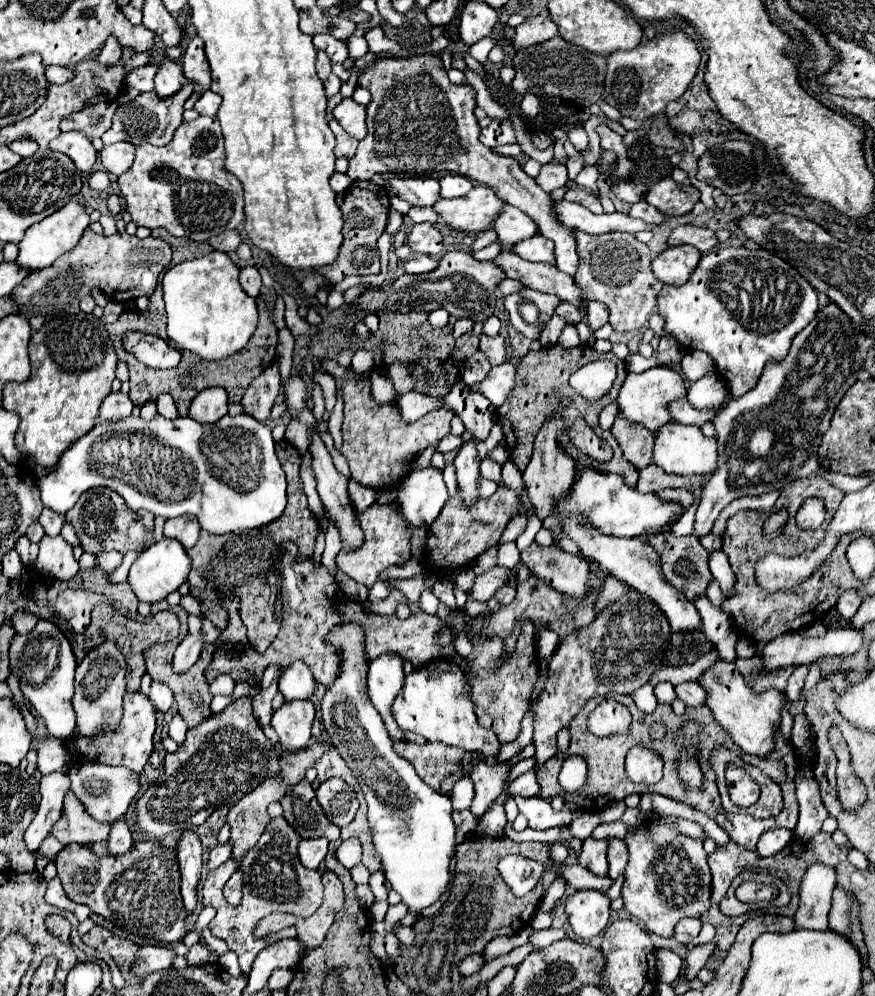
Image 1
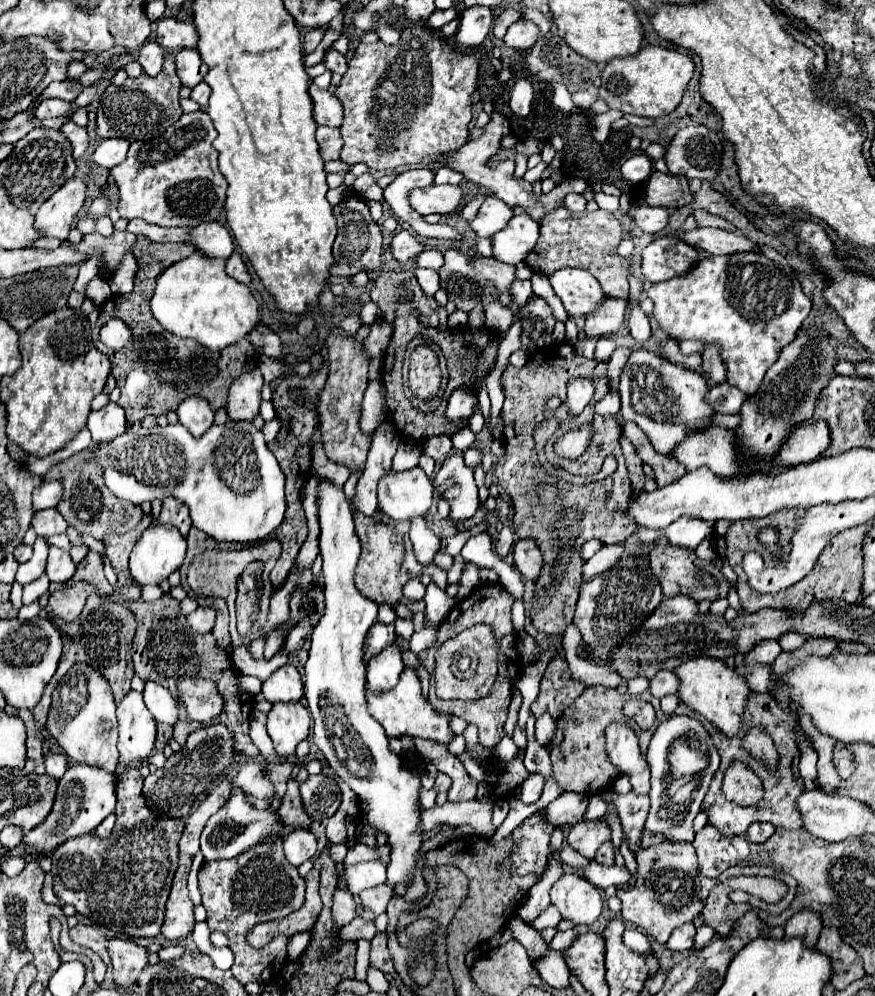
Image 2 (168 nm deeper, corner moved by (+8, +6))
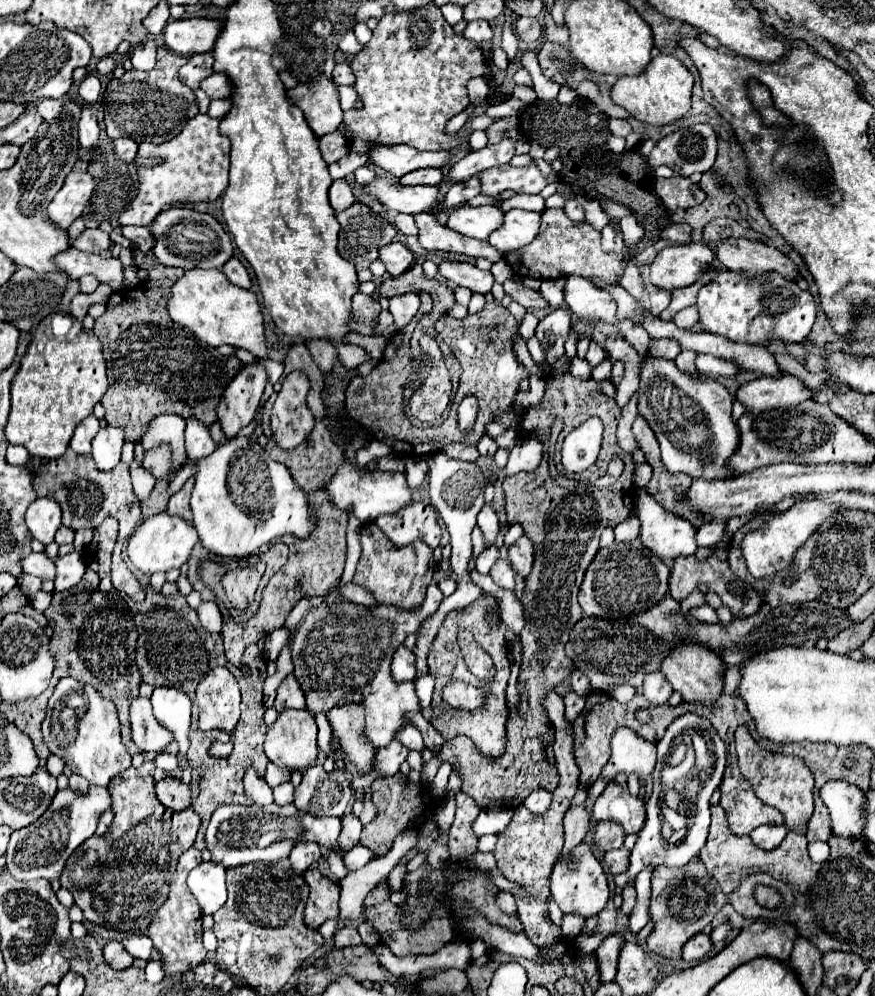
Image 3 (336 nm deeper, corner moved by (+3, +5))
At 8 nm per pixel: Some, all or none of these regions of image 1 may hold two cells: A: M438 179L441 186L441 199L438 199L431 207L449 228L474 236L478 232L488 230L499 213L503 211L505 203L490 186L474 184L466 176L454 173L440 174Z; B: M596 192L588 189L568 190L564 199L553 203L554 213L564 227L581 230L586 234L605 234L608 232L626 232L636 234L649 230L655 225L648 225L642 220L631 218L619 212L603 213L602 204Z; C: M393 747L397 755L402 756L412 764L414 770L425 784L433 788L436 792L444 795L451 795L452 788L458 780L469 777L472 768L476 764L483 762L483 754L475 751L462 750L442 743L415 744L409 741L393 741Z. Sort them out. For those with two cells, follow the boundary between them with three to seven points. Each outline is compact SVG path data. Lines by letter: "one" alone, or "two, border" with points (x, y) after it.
A: two, border (474, 184), (463, 195), (441, 199)
B: two, border (564, 199), (575, 201), (594, 213), (602, 213)
C: one

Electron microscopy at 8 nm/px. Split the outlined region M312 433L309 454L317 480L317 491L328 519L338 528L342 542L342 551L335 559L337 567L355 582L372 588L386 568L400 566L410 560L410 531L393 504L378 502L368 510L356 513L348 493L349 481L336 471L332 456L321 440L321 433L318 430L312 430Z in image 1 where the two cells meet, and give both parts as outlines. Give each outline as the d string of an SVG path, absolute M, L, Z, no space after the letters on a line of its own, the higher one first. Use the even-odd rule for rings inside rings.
M312 430L313 436L311 438L311 445L309 454L311 454L312 468L314 469L317 480L317 491L322 501L325 513L328 519L334 522L334 526L338 528L340 540L342 542L342 551L355 552L356 549L361 548L363 544L363 531L357 520L356 509L352 503L352 499L348 493L349 481L345 476L337 472L330 452L326 449L323 440L321 440L320 432Z
M378 502L368 510L357 513L357 520L363 531L363 544L355 552L340 551L336 557L337 567L352 580L372 588L380 574L390 566L400 566L410 560L410 531L406 528L402 515L396 512L393 504Z

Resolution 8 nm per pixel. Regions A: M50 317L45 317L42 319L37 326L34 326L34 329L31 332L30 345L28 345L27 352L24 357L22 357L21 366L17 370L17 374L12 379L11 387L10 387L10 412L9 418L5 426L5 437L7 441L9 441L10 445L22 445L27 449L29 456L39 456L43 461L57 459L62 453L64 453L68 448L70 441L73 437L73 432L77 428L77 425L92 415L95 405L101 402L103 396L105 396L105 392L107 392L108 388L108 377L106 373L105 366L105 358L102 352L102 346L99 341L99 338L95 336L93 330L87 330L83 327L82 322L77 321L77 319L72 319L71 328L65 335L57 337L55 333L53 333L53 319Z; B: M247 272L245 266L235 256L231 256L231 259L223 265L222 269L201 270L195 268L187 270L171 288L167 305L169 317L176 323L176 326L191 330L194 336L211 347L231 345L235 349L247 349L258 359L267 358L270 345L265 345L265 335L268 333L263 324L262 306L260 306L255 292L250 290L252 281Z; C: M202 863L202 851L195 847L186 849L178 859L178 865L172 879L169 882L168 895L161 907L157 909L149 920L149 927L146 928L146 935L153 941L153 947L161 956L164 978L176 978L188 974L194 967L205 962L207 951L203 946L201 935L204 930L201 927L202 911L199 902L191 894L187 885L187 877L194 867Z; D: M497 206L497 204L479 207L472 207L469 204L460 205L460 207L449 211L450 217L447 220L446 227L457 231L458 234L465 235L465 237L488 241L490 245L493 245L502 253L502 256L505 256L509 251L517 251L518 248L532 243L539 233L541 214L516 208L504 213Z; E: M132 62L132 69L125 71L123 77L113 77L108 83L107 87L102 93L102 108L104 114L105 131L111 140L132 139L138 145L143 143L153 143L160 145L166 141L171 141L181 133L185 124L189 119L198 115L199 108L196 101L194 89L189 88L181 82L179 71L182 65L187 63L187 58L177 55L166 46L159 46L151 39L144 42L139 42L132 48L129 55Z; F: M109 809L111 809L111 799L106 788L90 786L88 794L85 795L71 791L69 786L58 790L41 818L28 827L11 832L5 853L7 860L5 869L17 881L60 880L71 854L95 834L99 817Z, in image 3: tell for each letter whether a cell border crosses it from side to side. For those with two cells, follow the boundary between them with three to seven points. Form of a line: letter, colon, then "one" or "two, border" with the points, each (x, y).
A: one
B: two, border (222, 269), (222, 273), (231, 282), (249, 290)
C: one
D: two, border (504, 213), (501, 217), (500, 225), (487, 238), (488, 240)
E: two, border (158, 47), (155, 51), (155, 61), (149, 70), (133, 68)
F: one

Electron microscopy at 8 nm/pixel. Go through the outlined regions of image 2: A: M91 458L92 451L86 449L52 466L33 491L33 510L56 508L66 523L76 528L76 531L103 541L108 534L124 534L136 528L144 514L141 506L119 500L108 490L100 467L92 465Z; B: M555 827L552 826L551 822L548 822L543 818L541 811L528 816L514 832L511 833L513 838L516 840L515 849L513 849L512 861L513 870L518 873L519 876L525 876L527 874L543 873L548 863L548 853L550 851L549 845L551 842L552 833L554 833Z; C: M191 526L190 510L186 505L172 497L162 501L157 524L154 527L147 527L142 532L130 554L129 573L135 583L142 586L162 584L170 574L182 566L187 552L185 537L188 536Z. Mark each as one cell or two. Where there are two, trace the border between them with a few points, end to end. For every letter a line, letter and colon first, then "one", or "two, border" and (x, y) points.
A: two, border (42, 480), (58, 478), (62, 482), (63, 491), (56, 507)
B: one
C: two, border (157, 523), (172, 525), (184, 537)

